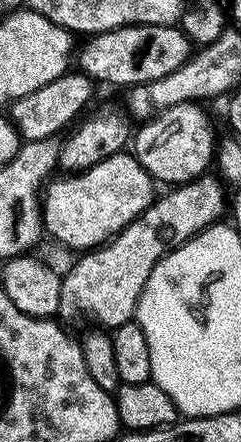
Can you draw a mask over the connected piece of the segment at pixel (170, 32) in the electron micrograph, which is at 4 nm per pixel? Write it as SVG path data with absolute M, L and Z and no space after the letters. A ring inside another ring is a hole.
M177 25L120 27L117 31L94 35L86 43L89 44L79 51L80 74L88 75L98 84L110 83L113 87L125 87L124 89L146 87L148 83L171 77L171 73L189 62L195 51L194 44L189 42L188 36Z

